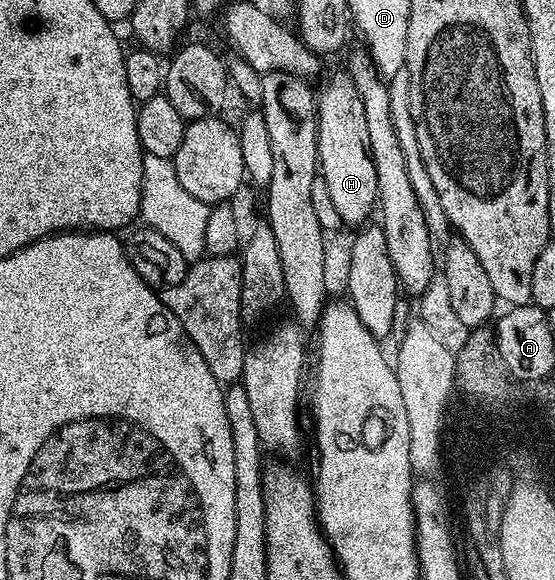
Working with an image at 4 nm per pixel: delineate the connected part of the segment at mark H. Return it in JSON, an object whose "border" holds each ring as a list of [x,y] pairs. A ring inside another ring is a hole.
{"border":[[[343,68],[333,71],[327,78],[327,87],[317,94],[317,152],[318,173],[328,185],[329,197],[337,208],[342,225],[347,228],[362,227],[379,201],[377,168],[369,152],[365,104],[361,104],[361,96],[357,96],[351,75]]]}

